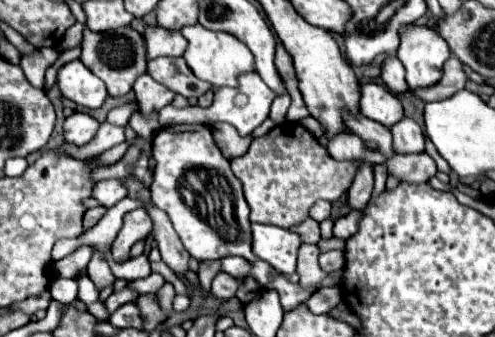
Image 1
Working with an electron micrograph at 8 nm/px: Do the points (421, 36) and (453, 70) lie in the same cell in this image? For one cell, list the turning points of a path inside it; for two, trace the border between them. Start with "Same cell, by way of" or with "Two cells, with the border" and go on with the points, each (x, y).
Two cells, with the border (413, 92), (417, 91), (419, 88), (433, 87), (436, 83), (439, 83), (439, 80), (442, 80), (444, 65), (452, 55)

